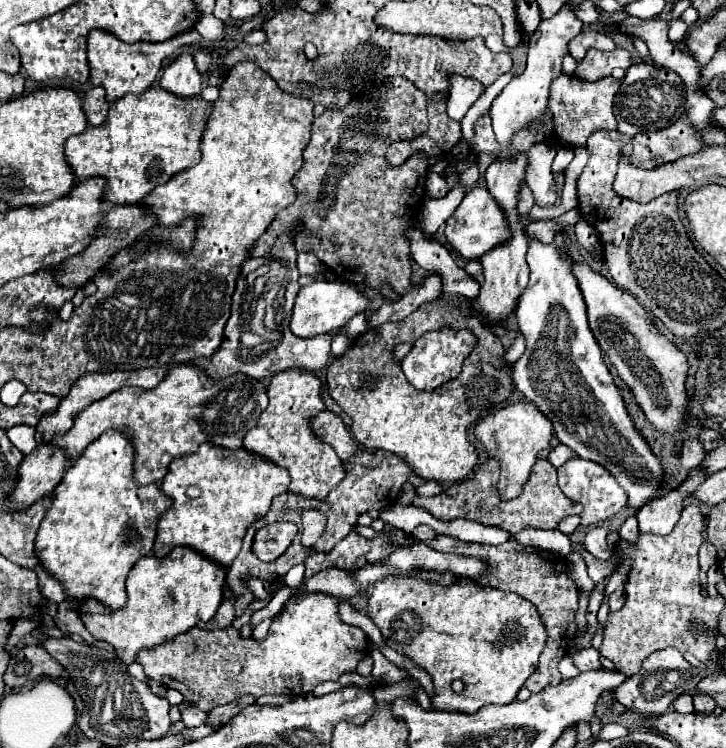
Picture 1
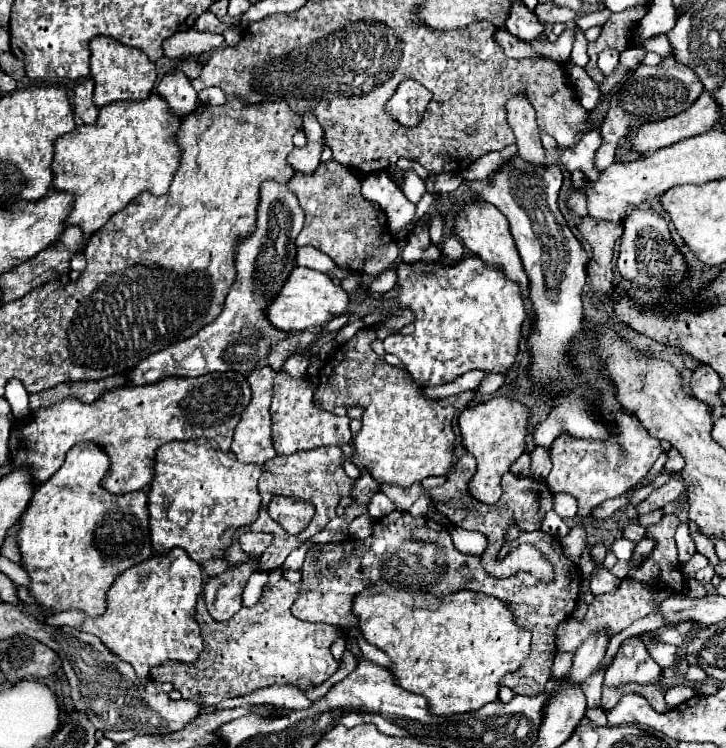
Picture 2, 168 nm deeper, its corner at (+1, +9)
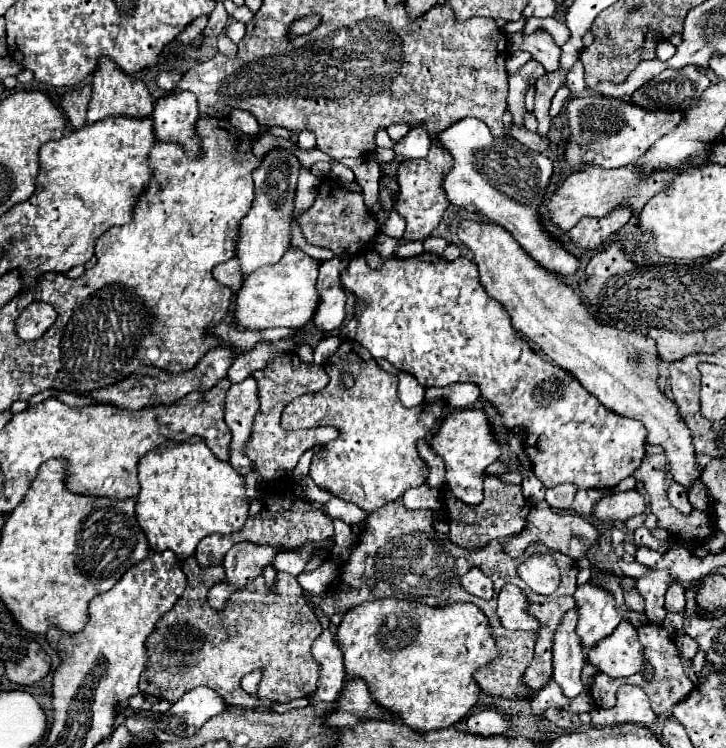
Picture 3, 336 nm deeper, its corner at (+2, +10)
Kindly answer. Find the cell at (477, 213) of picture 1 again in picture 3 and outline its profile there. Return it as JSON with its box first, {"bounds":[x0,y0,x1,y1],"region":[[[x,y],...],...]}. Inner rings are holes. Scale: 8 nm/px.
{"bounds":[459,220,701,492],"region":[[[463,220],[459,224],[459,240],[475,254],[481,284],[489,296],[499,300],[513,322],[513,328],[527,340],[535,342],[557,366],[571,372],[585,390],[589,390],[601,404],[613,412],[637,418],[647,428],[647,444],[665,448],[671,474],[687,492],[699,480],[701,468],[689,428],[673,400],[669,400],[657,386],[659,356],[653,340],[643,334],[621,332],[613,326],[595,320],[581,298],[559,278],[543,270],[531,260],[523,248],[499,224],[481,224]]]}

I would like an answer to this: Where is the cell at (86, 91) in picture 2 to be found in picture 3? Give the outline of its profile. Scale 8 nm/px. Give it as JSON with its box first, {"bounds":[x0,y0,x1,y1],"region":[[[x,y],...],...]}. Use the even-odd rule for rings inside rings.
{"bounds":[61,84,91,130],"region":[[[87,84],[65,92],[61,98],[61,108],[65,110],[65,116],[75,130],[83,128],[87,122],[85,112],[87,112],[89,98],[91,98],[91,86],[87,86]]]}

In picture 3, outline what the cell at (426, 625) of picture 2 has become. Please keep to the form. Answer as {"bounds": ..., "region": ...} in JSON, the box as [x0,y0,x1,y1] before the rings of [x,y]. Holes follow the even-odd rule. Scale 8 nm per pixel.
{"bounds":[335,598,501,732],"region":[[[395,598],[363,602],[343,616],[335,638],[343,650],[347,678],[365,678],[371,696],[417,732],[449,728],[465,718],[483,694],[473,674],[501,658],[485,612],[467,602],[455,602],[443,608]]]}

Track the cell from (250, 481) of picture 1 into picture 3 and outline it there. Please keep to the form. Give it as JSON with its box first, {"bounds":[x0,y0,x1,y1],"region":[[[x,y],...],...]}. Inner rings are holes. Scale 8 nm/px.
{"bounds":[135,440,251,562],"region":[[[169,440],[169,442],[161,444],[161,446],[153,448],[151,452],[147,452],[147,454],[139,460],[139,484],[141,484],[141,492],[139,492],[139,496],[137,496],[135,512],[137,512],[137,522],[139,522],[139,526],[143,528],[147,540],[149,540],[151,550],[153,550],[153,552],[171,550],[171,552],[177,554],[177,558],[179,558],[181,562],[195,554],[197,544],[199,544],[205,536],[209,536],[209,534],[233,534],[233,532],[237,532],[237,530],[243,528],[243,524],[245,524],[245,520],[247,520],[247,516],[249,516],[249,504],[251,504],[251,502],[249,502],[249,498],[245,496],[245,478],[241,478],[241,476],[231,468],[229,462],[219,460],[219,458],[209,450],[209,446],[205,444],[205,440],[199,440],[199,442],[173,442],[173,440]]]}

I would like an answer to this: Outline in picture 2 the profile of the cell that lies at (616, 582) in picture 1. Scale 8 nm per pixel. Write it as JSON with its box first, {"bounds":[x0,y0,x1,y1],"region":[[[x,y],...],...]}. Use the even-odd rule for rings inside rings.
{"bounds":[624,525,646,543],"region":[[[628,525],[626,529],[624,529],[624,537],[626,539],[630,539],[630,541],[634,541],[634,543],[638,543],[642,537],[646,535],[646,529],[642,527],[642,525]]]}

